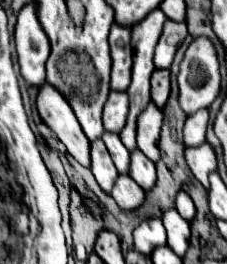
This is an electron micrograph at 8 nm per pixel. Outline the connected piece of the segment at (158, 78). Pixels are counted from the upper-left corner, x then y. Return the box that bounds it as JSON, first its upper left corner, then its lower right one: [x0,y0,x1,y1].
[152,69,170,107]

